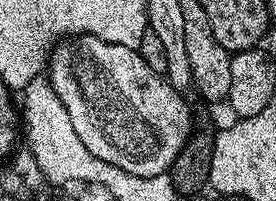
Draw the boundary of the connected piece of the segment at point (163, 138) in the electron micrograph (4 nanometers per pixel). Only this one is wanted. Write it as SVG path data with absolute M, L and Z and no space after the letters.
M91 34L67 37L54 47L48 59L48 81L64 108L68 108L72 128L84 140L84 148L132 176L151 178L167 173L191 136L190 106L182 99L185 97L163 75L148 68L138 50L105 42Z

